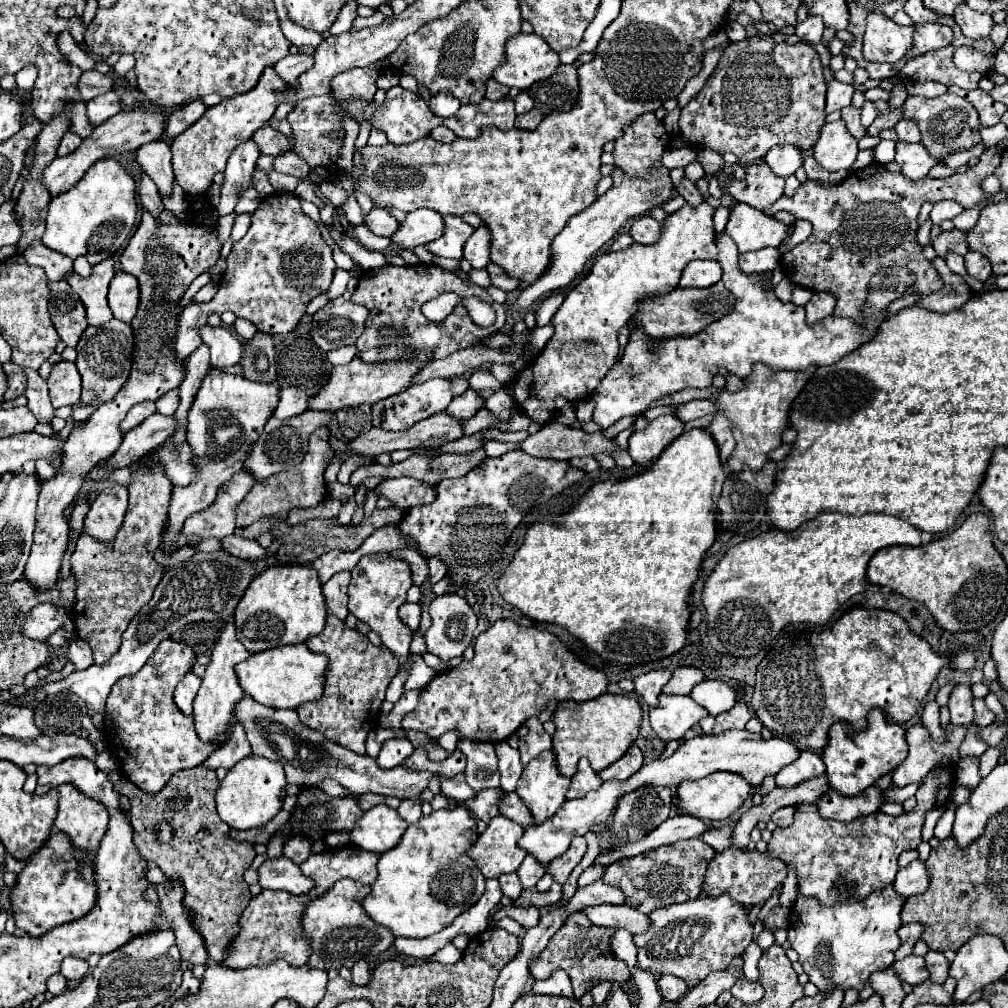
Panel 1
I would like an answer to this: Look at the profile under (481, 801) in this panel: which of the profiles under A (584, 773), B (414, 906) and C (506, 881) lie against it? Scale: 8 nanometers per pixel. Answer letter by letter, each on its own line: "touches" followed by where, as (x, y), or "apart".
A: apart
B: touches (469, 811)
C: apart

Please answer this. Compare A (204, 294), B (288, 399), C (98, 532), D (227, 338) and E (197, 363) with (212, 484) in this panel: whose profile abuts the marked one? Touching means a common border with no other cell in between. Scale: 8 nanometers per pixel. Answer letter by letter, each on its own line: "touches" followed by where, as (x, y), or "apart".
A: apart
B: touches (275, 403)
C: apart
D: touches (217, 369)
E: touches (191, 402)

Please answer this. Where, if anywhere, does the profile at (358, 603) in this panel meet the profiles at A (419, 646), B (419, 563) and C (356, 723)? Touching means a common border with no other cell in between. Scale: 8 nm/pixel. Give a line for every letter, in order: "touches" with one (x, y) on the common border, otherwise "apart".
A: touches (410, 642)
B: touches (406, 563)
C: touches (392, 652)

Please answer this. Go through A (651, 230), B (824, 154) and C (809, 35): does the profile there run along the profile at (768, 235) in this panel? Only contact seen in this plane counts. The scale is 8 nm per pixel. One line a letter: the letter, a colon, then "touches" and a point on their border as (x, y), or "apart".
A: apart
B: apart
C: apart

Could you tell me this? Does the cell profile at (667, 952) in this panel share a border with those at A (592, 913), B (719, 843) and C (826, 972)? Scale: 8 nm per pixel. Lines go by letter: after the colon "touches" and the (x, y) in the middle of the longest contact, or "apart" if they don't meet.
A: touches (645, 929)
B: apart
C: apart

